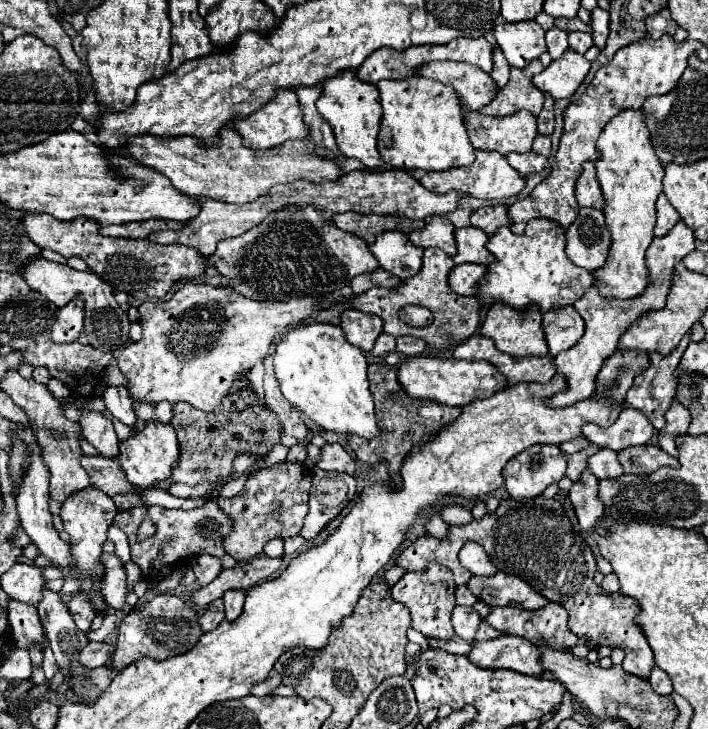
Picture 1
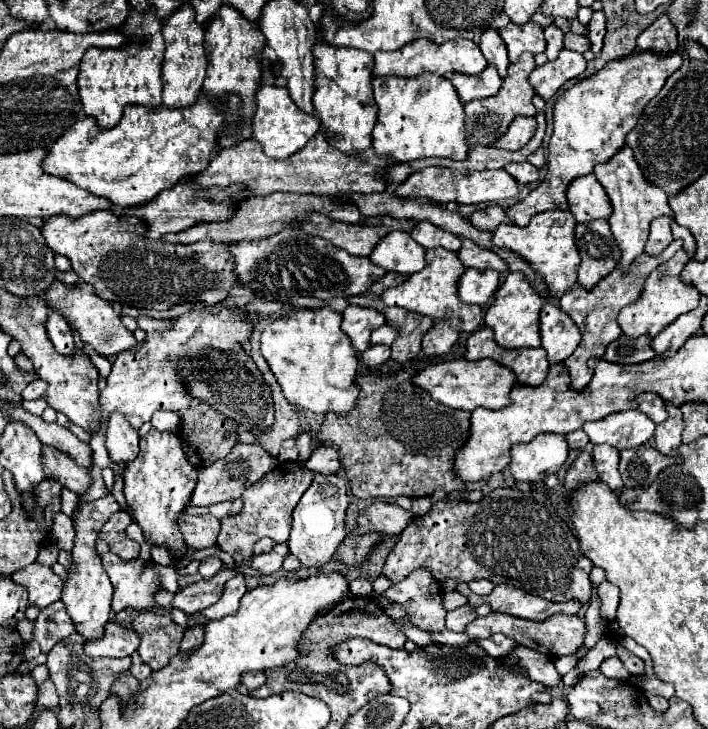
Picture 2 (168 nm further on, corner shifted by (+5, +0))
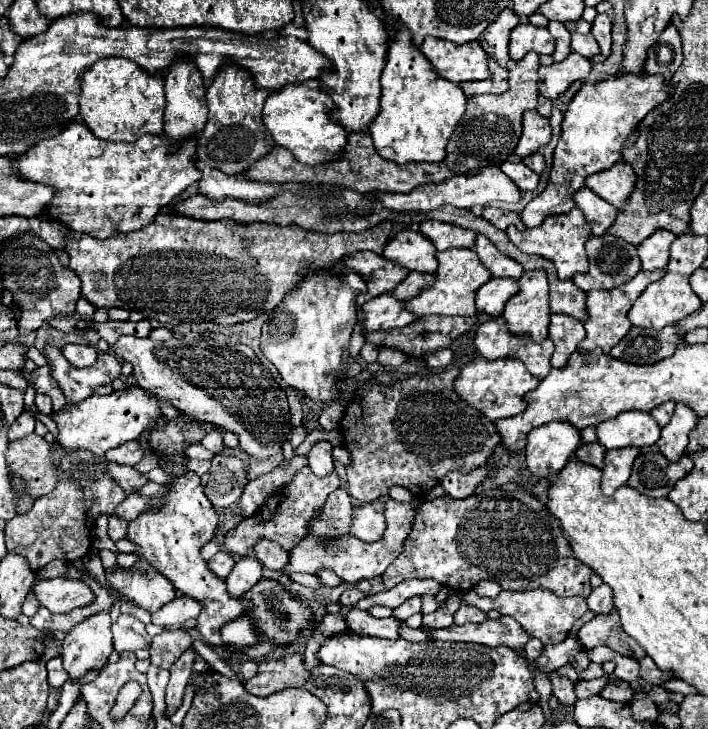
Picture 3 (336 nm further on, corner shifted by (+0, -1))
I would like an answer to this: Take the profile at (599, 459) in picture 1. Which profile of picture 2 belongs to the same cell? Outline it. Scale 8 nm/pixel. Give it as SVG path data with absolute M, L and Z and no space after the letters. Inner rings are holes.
M596 445L592 449L592 459L594 459L594 469L600 475L600 481L604 481L614 491L622 489L622 479L618 473L618 459L620 459L618 449L608 445Z

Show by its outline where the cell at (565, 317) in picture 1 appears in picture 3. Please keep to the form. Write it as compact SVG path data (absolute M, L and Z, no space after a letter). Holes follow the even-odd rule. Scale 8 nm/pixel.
M551 314L549 338L555 342L555 354L551 358L553 368L563 368L569 356L577 350L579 342L585 338L585 328L579 320L565 314Z

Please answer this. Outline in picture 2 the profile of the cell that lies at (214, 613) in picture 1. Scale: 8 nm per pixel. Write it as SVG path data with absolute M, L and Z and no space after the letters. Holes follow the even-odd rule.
M202 623L200 625L194 625L194 627L188 627L184 631L184 639L180 643L180 649L182 651L188 651L188 649L198 647L202 643L202 635L204 635L204 625Z

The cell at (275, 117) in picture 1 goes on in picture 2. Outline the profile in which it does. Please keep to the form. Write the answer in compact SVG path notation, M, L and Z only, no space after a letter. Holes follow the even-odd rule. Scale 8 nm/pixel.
M262 85L256 93L256 111L252 117L252 137L262 145L262 151L268 157L284 159L292 153L300 151L308 139L316 135L320 129L320 123L316 117L308 117L304 111L300 111L294 101L288 95L286 87L280 85Z

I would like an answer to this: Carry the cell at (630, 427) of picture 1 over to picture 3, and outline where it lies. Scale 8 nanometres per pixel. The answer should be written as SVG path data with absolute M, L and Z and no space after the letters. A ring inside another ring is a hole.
M641 410L623 412L613 420L605 420L597 426L597 440L607 448L647 448L659 440L659 424L655 418Z

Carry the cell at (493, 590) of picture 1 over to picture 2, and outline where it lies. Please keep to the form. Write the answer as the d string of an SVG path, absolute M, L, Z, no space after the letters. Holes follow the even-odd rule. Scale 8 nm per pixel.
M458 583L456 589L468 597L472 607L488 603L492 607L492 611L500 611L500 613L508 613L508 615L516 615L516 617L524 617L524 619L534 619L534 621L542 621L542 619L546 619L554 613L562 613L562 611L568 615L574 615L580 609L580 603L576 603L576 601L566 601L564 605L552 603L552 601L540 599L532 593L520 591L516 587L508 587L506 583L496 585L492 589L492 593L486 597L472 593L466 583Z

